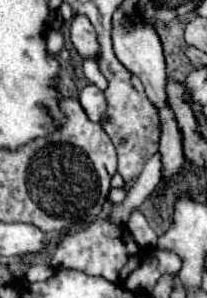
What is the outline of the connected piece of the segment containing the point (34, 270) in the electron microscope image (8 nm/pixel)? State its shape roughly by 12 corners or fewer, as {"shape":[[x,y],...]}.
{"shape":[[48,264],[30,266],[26,282],[44,282],[56,274]]}

